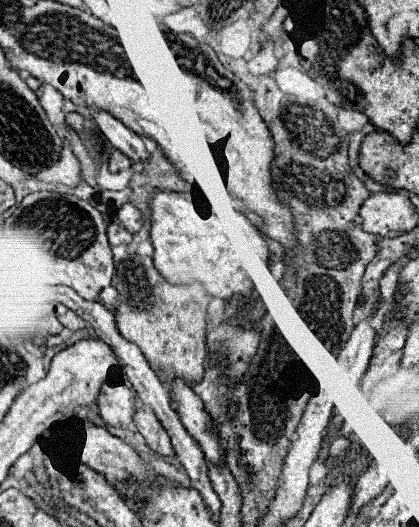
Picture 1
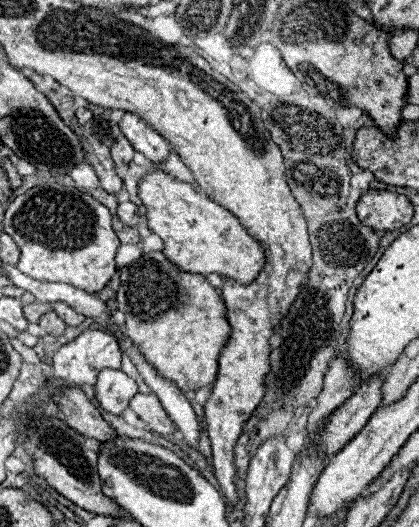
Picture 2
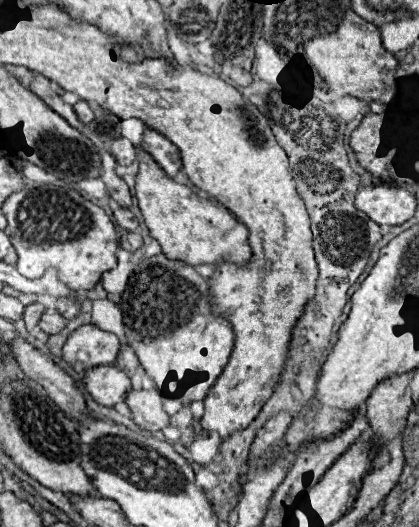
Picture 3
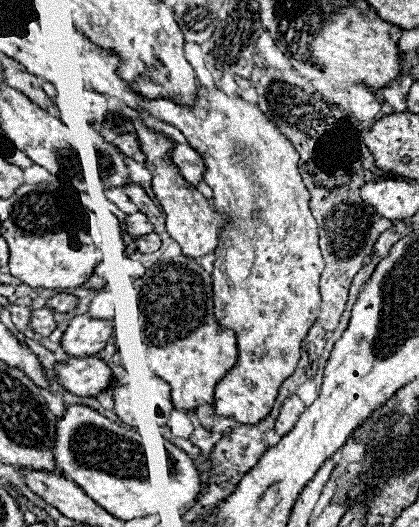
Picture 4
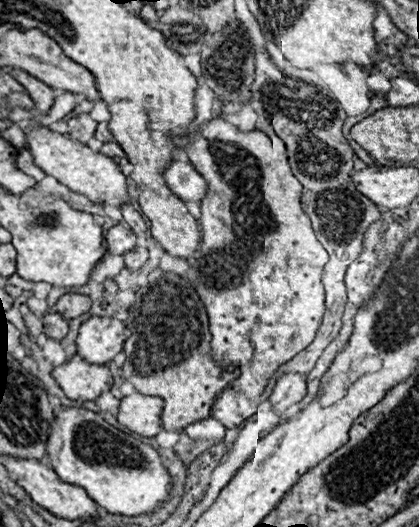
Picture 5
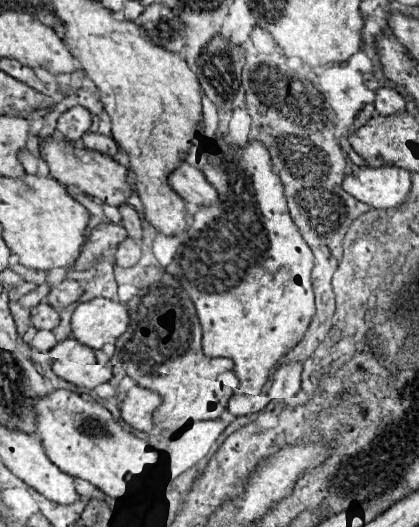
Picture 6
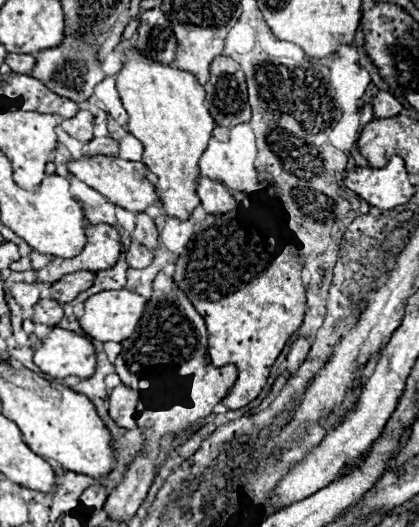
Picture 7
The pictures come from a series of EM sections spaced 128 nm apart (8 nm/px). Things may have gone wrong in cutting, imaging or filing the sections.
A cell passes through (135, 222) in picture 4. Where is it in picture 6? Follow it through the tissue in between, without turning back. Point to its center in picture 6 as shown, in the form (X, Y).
(105, 237)

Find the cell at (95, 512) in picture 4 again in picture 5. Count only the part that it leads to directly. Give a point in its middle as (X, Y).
(41, 484)

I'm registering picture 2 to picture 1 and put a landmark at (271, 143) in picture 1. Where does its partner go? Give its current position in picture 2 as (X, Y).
(270, 147)

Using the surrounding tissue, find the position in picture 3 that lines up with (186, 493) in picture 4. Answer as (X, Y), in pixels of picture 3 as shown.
(177, 493)

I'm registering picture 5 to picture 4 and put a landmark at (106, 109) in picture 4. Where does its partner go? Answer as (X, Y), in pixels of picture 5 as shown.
(96, 122)

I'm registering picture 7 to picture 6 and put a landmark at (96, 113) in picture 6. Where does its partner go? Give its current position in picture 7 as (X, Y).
(105, 111)

